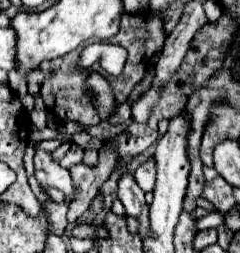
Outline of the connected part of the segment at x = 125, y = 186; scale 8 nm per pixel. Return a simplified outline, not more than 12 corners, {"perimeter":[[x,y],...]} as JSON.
{"perimeter":[[133,175],[119,179],[119,201],[139,221],[139,237],[147,237],[145,193]]}

